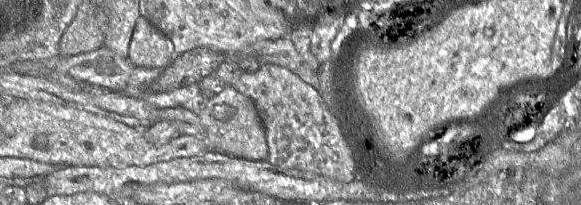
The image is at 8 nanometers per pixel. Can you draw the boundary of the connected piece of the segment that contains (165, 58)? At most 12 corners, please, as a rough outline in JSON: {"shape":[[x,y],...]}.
{"shape":[[140,16],[129,45],[135,67],[166,68],[173,42]]}

